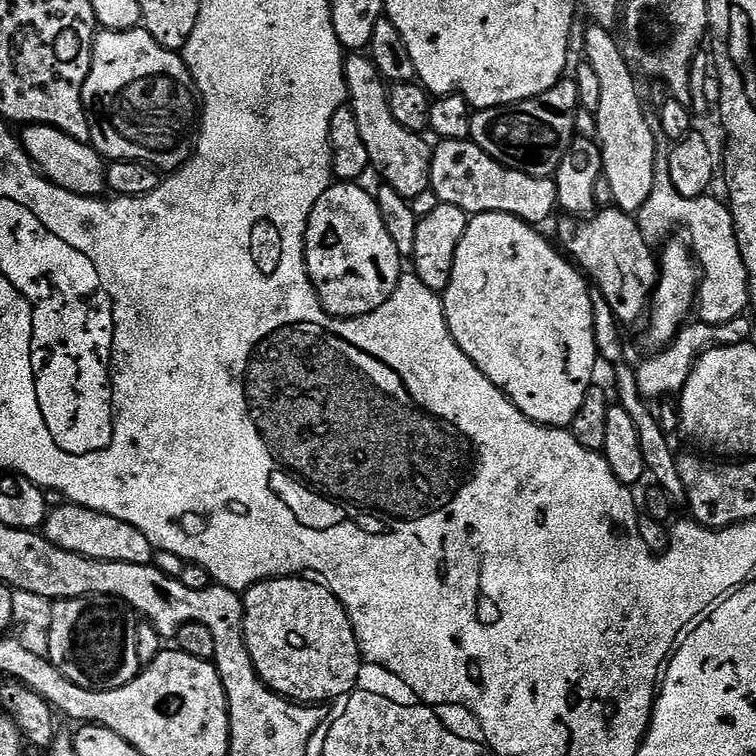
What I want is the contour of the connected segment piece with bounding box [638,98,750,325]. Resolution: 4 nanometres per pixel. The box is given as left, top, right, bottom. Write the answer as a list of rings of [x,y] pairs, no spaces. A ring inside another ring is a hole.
[[[641,99],[642,118],[654,134],[656,157],[654,158],[654,186],[648,195],[648,201],[640,207],[638,223],[642,238],[653,246],[660,246],[669,239],[675,228],[684,228],[687,243],[690,245],[702,273],[698,289],[698,316],[701,321],[712,325],[722,325],[732,319],[743,317],[748,311],[748,271],[746,262],[740,253],[736,227],[732,221],[732,209],[723,199],[715,200],[712,194],[698,198],[682,198],[670,182],[670,154],[674,141],[666,138],[662,130],[662,118],[657,101]]]

